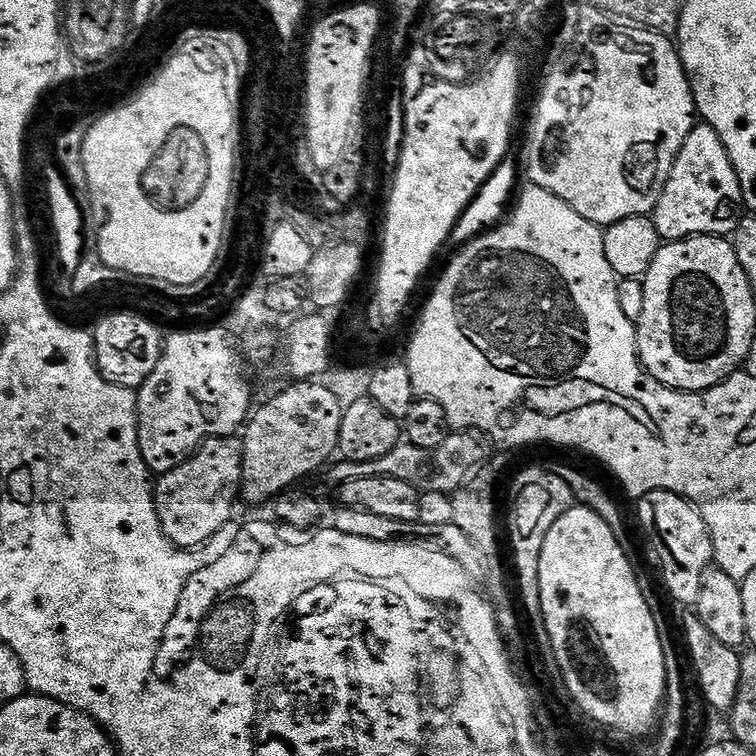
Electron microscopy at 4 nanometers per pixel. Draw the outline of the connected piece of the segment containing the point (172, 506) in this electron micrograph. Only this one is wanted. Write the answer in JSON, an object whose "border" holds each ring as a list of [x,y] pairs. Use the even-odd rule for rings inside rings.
{"border":[[[209,438],[186,462],[182,462],[174,470],[163,473],[155,481],[155,496],[161,526],[171,543],[181,550],[196,550],[199,544],[204,544],[211,536],[218,535],[232,516],[236,495],[242,492],[245,480],[245,450],[241,441],[236,438]]]}

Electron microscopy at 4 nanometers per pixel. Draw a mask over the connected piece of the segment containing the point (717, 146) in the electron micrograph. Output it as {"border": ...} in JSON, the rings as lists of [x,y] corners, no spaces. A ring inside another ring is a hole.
{"border":[[[703,122],[697,123],[683,140],[672,169],[667,169],[664,189],[662,184],[650,219],[664,242],[684,240],[687,236],[727,237],[740,222],[744,195],[726,146],[722,146],[716,131]]]}

